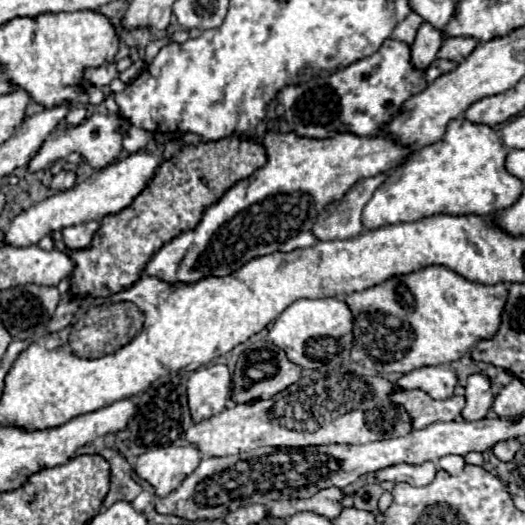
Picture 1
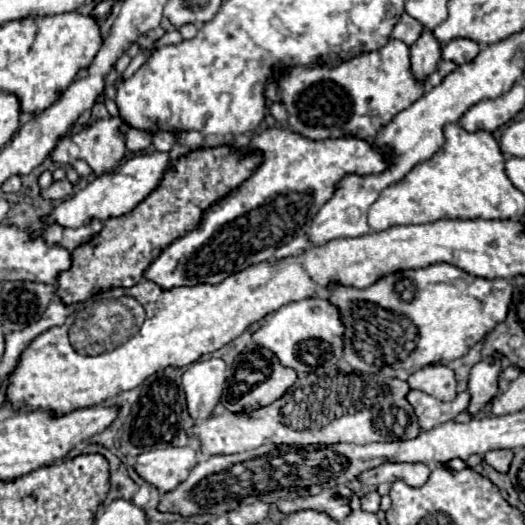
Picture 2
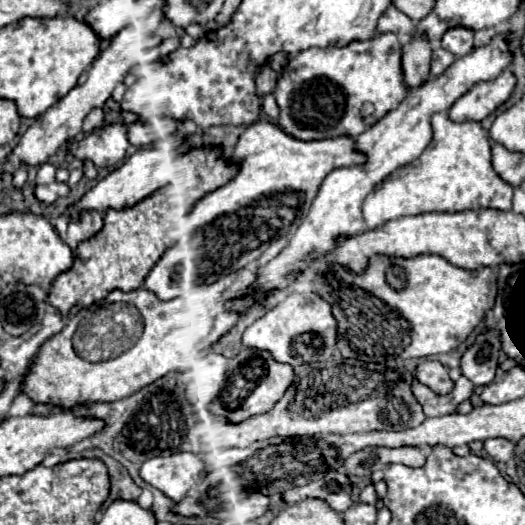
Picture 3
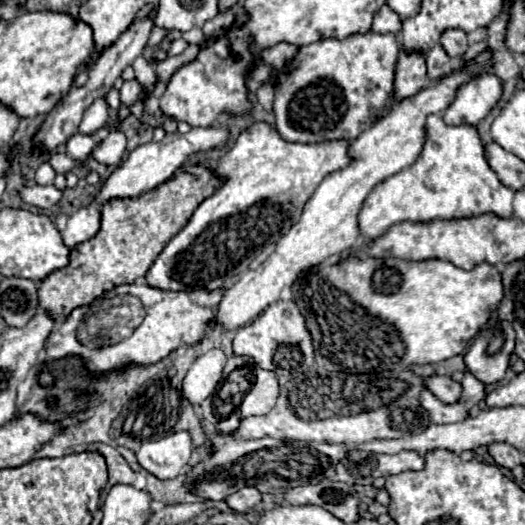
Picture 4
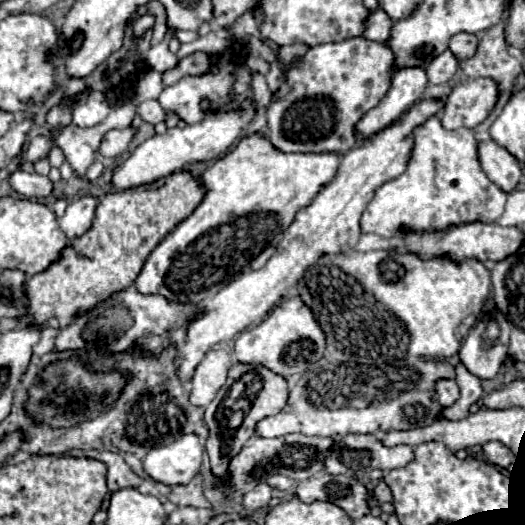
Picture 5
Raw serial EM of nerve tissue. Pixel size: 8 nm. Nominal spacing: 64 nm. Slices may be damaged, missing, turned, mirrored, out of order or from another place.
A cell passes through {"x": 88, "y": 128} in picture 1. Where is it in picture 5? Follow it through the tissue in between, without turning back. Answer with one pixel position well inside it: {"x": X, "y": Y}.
{"x": 116, "y": 142}

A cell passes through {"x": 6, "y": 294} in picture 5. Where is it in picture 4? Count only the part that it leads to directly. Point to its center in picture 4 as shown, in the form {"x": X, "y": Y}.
{"x": 17, "y": 298}

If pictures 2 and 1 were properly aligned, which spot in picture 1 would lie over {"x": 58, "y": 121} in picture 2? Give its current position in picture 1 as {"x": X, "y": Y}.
{"x": 58, "y": 116}

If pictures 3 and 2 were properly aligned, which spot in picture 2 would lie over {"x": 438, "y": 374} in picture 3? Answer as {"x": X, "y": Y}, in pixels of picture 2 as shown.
{"x": 443, "y": 381}

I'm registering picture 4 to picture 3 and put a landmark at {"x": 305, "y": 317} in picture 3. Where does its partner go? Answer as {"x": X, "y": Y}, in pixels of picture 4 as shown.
{"x": 289, "y": 327}

